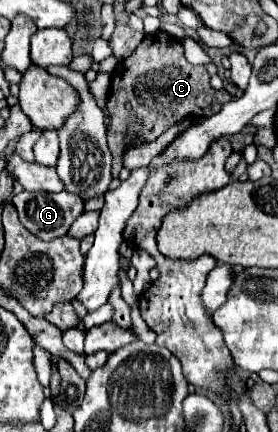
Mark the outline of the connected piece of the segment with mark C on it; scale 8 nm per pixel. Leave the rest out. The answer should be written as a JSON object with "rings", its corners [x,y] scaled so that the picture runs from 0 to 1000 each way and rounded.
{"rings":[[[558,74],[514,88],[514,97],[500,102],[500,111],[450,139],[428,144],[428,167],[414,157],[406,176],[399,176],[399,213],[392,213],[392,231],[385,231],[385,264],[392,264],[392,301],[385,301],[385,329],[392,329],[392,347],[406,356],[406,407],[428,407],[442,380],[435,380],[435,352],[442,352],[442,287],[478,287],[486,296],[507,306],[514,301],[514,319],[529,329],[565,324],[594,301],[608,301],[622,287],[665,278],[665,273],[752,273],[766,264],[781,264],[802,241],[831,236],[838,222],[817,208],[766,208],[752,194],[752,171],[737,162],[737,153],[694,153],[665,139],[658,130],[658,106],[608,83],[601,74]]]}

